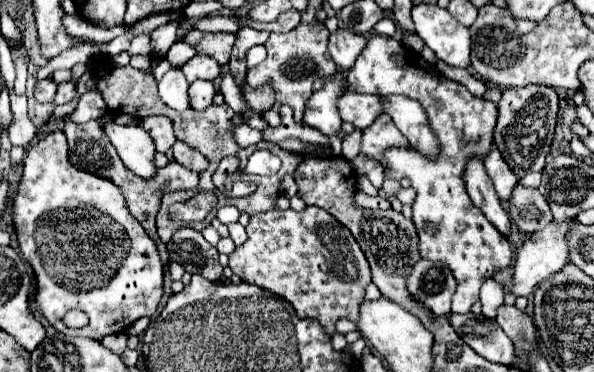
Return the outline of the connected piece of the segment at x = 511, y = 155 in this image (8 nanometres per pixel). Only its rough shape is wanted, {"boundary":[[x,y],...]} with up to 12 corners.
{"boundary":[[550,86],[506,88],[494,144],[512,172],[540,172],[558,118]]}

